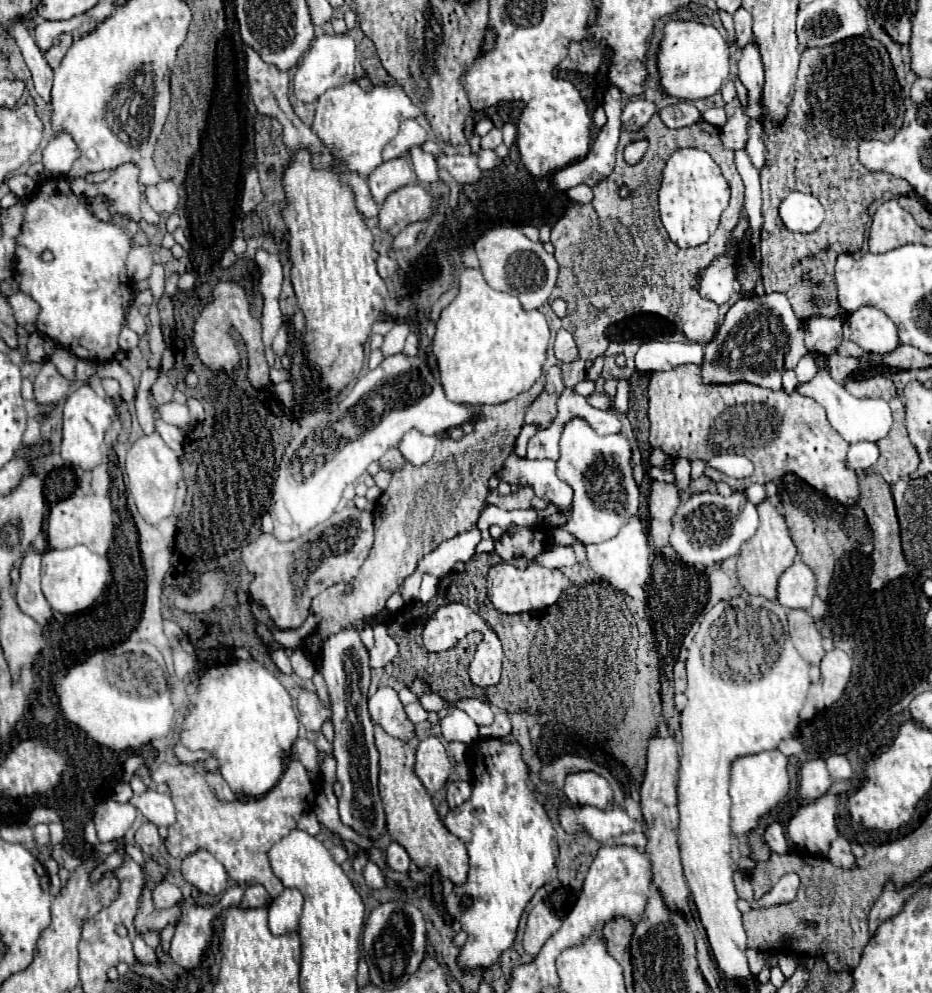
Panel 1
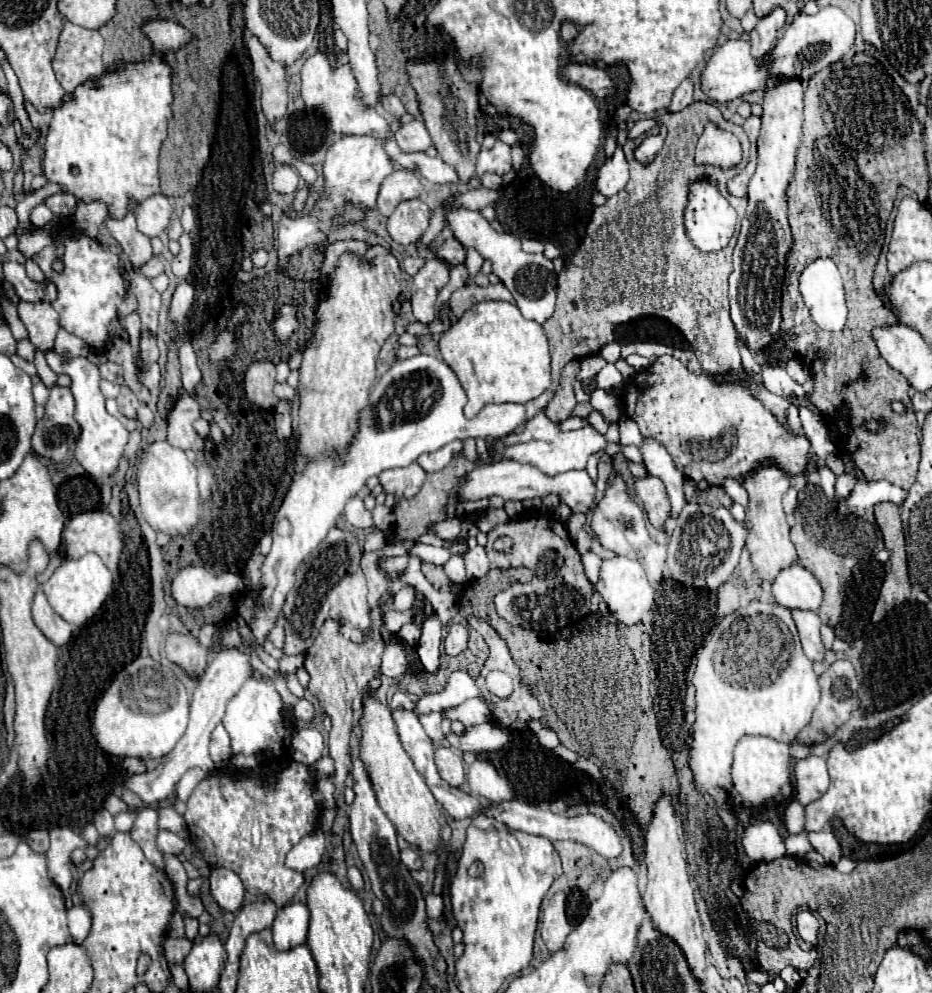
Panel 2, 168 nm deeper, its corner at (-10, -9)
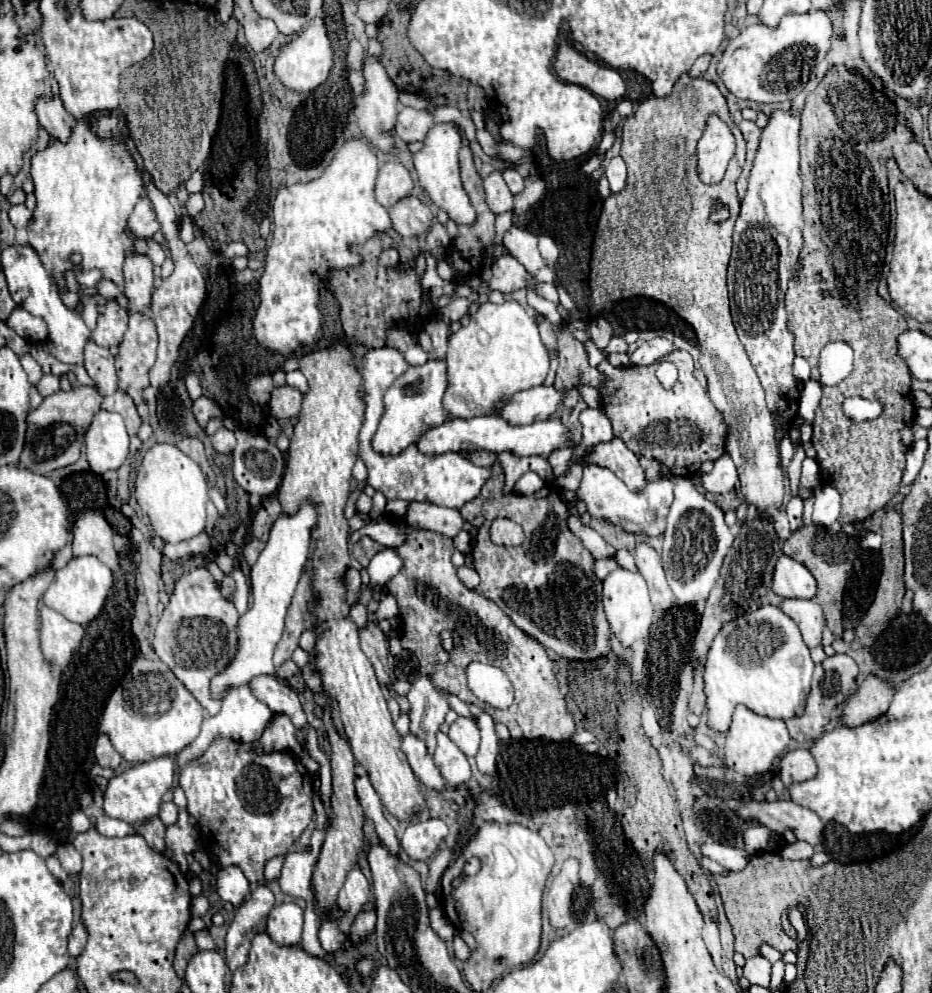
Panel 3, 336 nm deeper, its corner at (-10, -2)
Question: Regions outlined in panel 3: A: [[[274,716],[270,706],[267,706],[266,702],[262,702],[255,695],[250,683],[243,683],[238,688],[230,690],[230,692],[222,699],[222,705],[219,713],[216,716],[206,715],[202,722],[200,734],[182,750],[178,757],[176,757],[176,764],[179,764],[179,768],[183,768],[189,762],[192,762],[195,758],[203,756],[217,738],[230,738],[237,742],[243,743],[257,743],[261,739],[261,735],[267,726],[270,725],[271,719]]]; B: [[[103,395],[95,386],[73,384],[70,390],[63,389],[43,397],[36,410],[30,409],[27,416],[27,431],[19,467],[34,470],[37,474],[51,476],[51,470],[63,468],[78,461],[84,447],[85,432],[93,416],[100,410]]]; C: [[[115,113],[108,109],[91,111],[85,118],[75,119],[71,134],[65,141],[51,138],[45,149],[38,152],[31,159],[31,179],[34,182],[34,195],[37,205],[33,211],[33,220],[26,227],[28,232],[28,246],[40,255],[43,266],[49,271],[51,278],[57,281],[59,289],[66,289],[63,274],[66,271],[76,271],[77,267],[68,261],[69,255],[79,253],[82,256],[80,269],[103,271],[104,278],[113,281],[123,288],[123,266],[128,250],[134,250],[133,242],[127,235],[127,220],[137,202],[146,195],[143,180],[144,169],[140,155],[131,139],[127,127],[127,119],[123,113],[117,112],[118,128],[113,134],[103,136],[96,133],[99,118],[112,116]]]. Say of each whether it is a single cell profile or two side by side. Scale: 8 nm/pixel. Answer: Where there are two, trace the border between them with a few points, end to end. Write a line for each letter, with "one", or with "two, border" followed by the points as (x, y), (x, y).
A: one
B: one
C: one

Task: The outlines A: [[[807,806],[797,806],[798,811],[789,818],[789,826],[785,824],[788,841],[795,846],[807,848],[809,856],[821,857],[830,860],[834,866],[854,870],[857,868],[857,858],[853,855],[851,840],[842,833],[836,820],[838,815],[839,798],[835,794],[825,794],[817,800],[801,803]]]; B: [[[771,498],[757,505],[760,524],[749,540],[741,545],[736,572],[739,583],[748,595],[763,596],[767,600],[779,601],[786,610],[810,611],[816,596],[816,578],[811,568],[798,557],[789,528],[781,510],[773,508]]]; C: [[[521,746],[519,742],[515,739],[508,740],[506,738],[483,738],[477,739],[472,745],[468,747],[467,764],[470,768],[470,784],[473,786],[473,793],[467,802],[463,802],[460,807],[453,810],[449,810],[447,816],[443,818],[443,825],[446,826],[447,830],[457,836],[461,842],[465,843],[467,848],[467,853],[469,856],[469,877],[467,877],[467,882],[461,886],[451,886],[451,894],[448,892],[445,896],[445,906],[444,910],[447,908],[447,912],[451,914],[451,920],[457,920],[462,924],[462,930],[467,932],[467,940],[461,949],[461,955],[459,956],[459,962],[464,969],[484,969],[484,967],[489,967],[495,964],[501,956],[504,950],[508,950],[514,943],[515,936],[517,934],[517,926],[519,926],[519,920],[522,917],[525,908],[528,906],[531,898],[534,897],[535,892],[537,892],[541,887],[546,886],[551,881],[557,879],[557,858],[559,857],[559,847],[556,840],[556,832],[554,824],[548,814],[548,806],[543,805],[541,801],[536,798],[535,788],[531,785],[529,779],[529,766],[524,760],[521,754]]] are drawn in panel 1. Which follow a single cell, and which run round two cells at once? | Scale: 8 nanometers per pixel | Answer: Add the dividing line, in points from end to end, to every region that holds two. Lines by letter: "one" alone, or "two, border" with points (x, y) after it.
A: two, border (841, 832), (829, 845), (826, 856)
B: two, border (797, 556), (777, 580), (776, 591), (778, 600)
C: one

